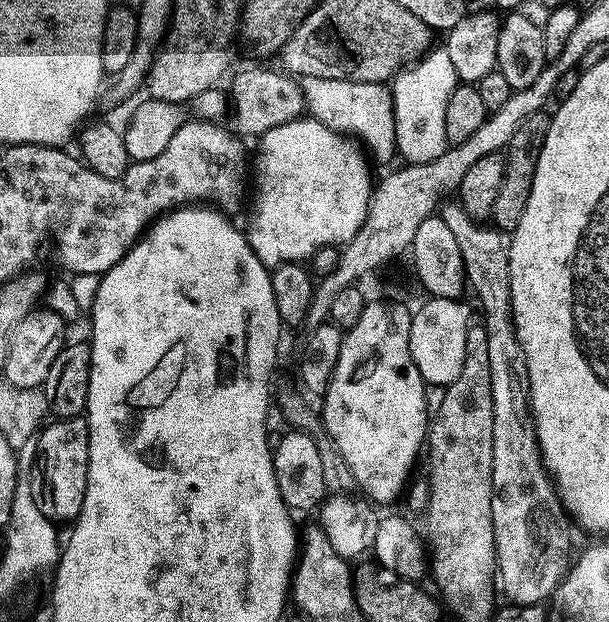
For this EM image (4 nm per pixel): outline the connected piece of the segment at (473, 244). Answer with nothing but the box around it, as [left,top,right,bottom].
[441,200,571,606]

